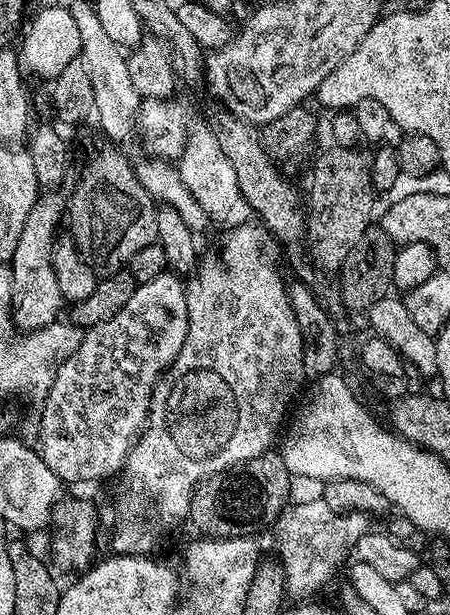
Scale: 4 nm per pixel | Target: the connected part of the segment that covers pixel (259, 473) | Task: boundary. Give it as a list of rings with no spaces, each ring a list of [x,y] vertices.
[[[270,451],[259,455],[250,461],[244,461],[242,465],[233,465],[230,469],[224,469],[218,473],[212,473],[204,477],[193,488],[193,498],[189,504],[188,520],[198,529],[198,534],[209,539],[220,539],[222,537],[244,537],[252,538],[253,533],[260,531],[264,525],[272,526],[280,517],[282,509],[286,508],[289,497],[289,484],[291,478],[287,467],[283,463],[280,452]]]

